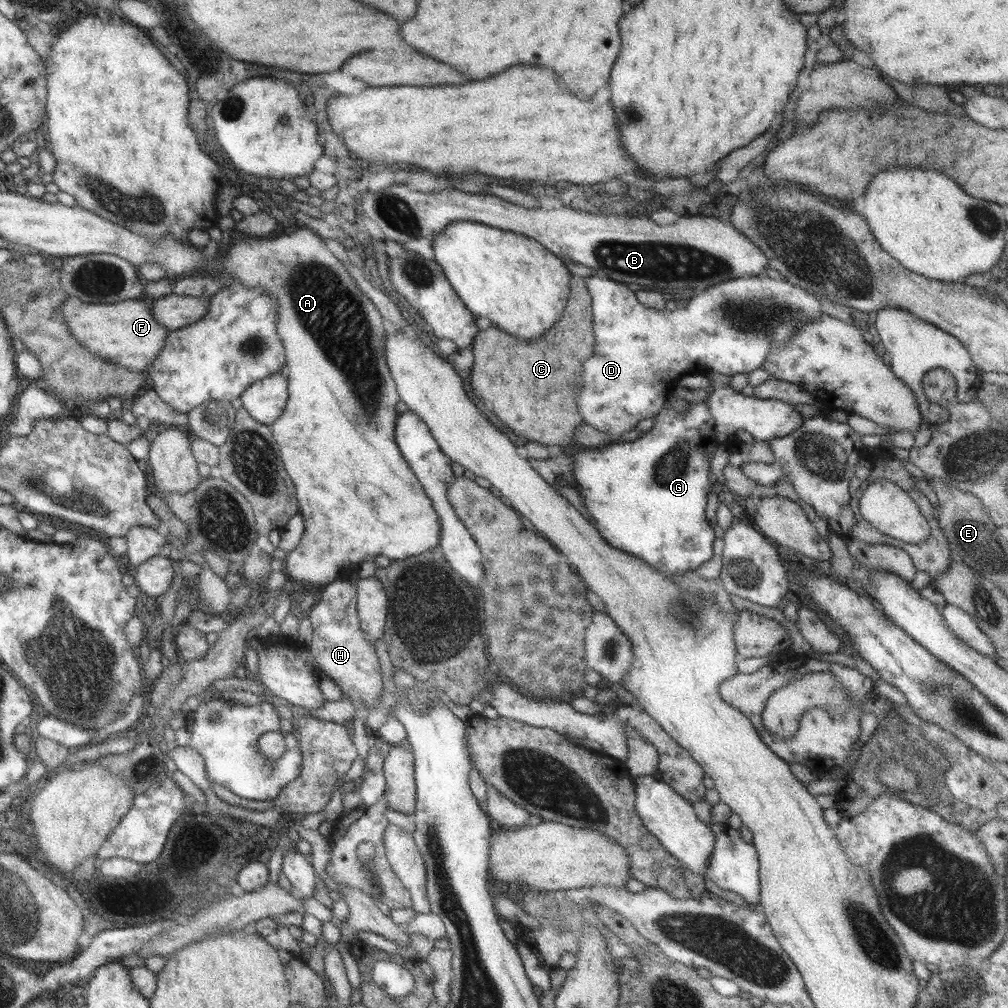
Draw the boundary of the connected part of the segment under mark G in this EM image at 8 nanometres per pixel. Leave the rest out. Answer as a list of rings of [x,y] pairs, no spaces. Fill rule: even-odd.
[[[706,400],[699,403],[691,403],[688,410],[679,415],[673,413],[670,409],[666,408],[666,402],[662,407],[662,410],[653,417],[656,422],[654,426],[645,433],[630,442],[624,442],[613,439],[607,446],[583,448],[575,447],[570,451],[573,468],[573,478],[571,484],[575,487],[575,490],[579,493],[579,496],[583,498],[583,506],[587,510],[587,514],[593,518],[590,522],[590,526],[599,534],[599,537],[603,538],[609,546],[617,548],[631,555],[632,557],[641,556],[641,560],[647,563],[649,566],[656,568],[663,574],[672,575],[676,573],[684,573],[687,570],[695,570],[700,564],[706,562],[711,558],[713,550],[711,544],[713,544],[714,536],[712,525],[705,519],[705,502],[707,499],[707,493],[711,491],[711,482],[709,482],[709,461],[706,458],[707,454],[712,454],[717,448],[719,442],[715,439],[714,433],[714,421],[708,414]]]

